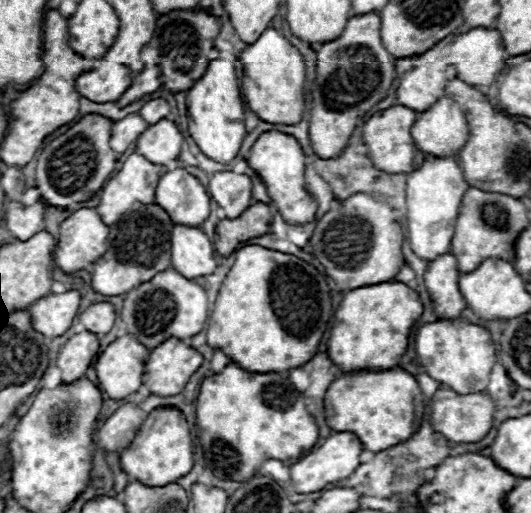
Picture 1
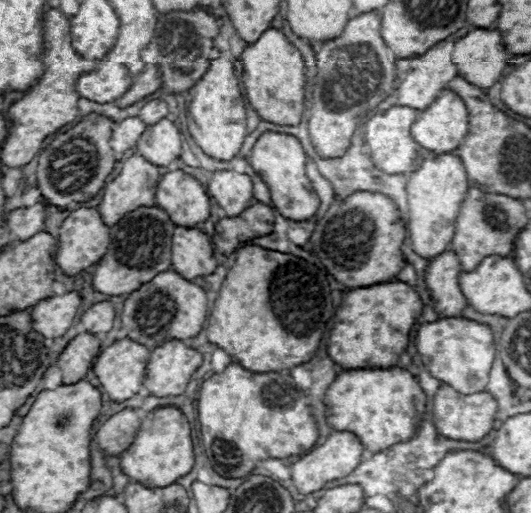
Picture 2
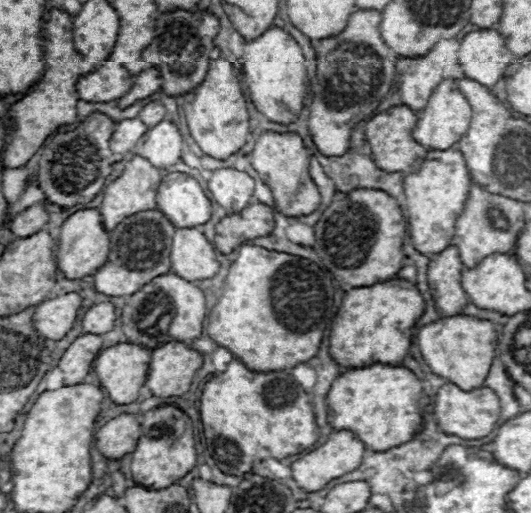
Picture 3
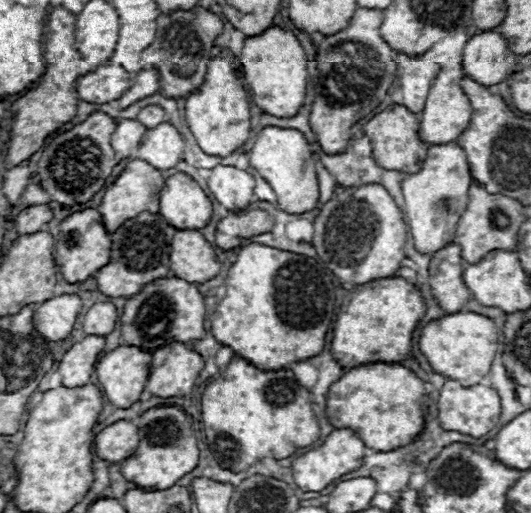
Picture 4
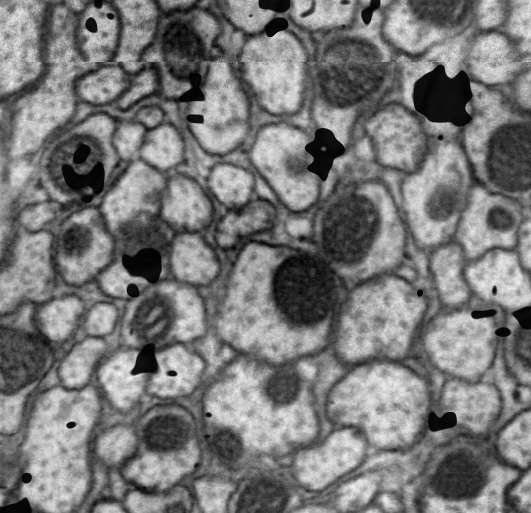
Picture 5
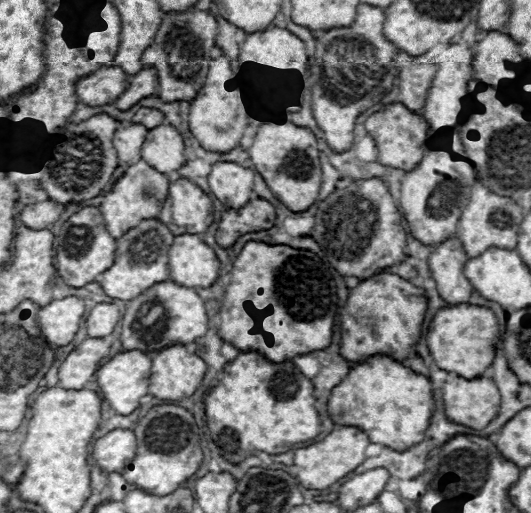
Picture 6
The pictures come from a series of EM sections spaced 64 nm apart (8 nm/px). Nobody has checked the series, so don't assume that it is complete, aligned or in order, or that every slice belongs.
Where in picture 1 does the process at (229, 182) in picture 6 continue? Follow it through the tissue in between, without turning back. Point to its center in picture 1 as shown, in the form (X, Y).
(233, 191)

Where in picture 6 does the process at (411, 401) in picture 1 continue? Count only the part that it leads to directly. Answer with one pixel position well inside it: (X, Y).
(394, 406)

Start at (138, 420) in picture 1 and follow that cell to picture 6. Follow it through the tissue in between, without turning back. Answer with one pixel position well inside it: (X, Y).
(113, 454)

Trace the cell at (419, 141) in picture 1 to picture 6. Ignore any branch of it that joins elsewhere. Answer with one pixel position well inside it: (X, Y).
(448, 105)

